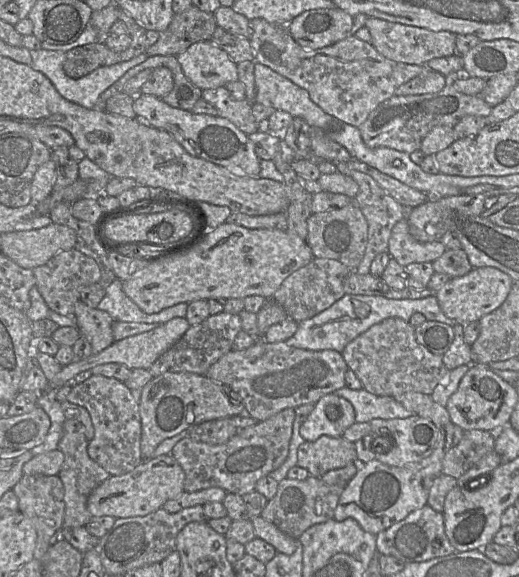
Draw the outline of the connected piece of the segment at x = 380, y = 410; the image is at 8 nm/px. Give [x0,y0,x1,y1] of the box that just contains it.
[333,386,413,422]

